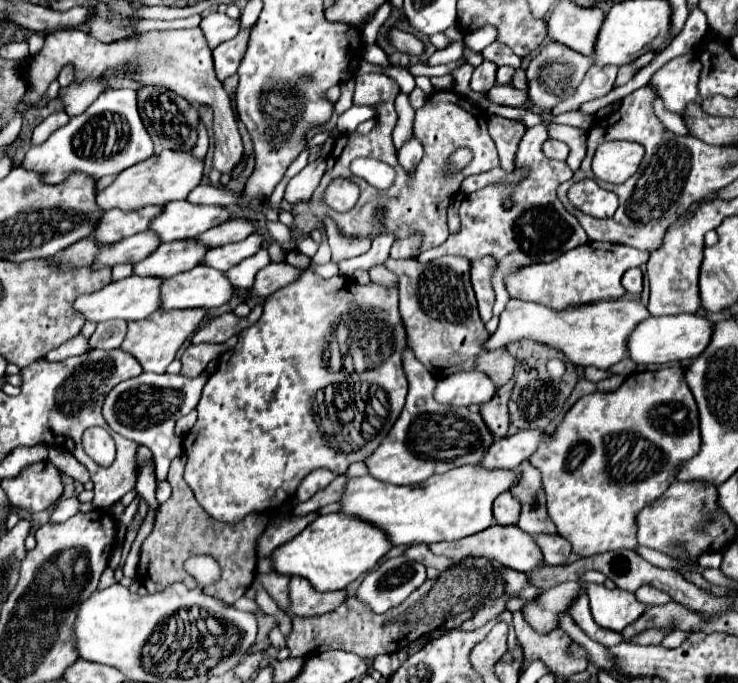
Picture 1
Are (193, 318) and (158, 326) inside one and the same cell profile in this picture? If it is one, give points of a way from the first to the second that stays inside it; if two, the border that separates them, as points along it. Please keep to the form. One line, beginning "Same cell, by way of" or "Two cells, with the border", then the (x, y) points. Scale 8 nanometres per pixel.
Same cell, by way of (174, 327)

